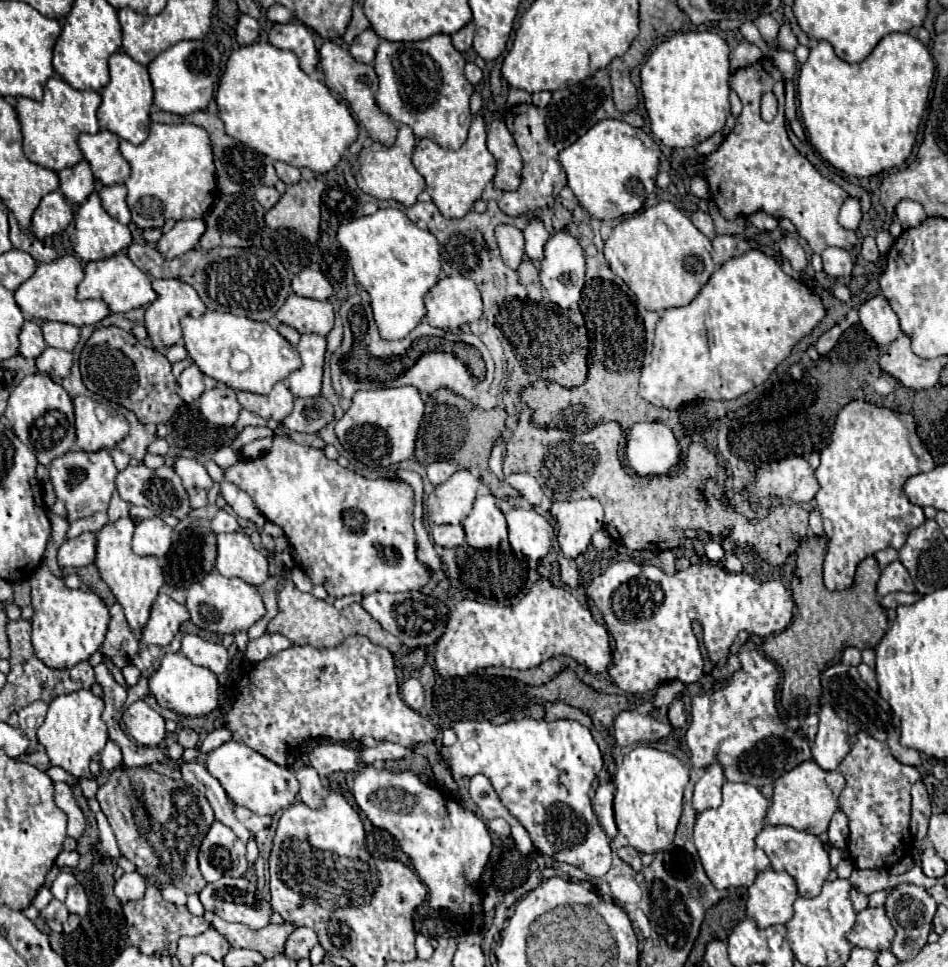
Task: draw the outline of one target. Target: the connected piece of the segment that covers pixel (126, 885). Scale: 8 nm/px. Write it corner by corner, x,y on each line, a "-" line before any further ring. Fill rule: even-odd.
137,872
131,874
123,874
117,882
115,882
115,894
121,902
129,902
129,900
139,900
145,894
145,882

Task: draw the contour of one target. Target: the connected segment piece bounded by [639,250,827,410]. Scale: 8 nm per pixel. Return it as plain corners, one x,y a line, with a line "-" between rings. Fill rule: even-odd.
749,250
727,260
701,288
691,304
663,312
657,330
651,364
641,370
639,394
653,406
675,410
691,400
731,400
763,384
781,362
793,352
795,344
813,332
827,316
821,298
805,284
787,276
781,266
761,250

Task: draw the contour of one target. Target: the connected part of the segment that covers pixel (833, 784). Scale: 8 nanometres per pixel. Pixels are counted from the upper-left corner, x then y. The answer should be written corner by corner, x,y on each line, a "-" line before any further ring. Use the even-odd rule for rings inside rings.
809,760
777,778
773,788
775,794
765,822
771,826
791,826
819,836
827,830
831,816
839,808
839,794
845,788
845,778
839,772
827,772

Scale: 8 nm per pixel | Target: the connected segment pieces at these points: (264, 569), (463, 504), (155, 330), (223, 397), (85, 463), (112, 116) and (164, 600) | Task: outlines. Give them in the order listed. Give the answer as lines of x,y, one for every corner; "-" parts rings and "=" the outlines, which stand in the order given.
243,530
217,534
217,564
215,570
227,578
241,578
251,586
261,586
269,578
267,558
255,550
=
459,468
427,498
427,516
433,524
461,524
471,512
481,478
477,472
=
165,278
165,280
153,280
153,290
159,294
155,302
151,302
145,310
145,328
149,332
149,340
155,350
165,350
171,348
181,340
181,326
179,320
183,316
201,316
205,312
205,304
201,302
199,294
195,292
193,286
177,280
177,278
=
225,384
205,390
199,398
199,412
215,426
235,426
241,412
237,392
=
107,450
69,452
69,454
53,460
49,466
49,472
51,472
51,482
53,482
57,498
65,502
69,522
75,522
75,520
87,518
95,512
107,510
111,494
115,490
115,476
117,476
117,468
=
115,52
109,58
109,72
111,72
111,80
101,92
103,102
97,110
99,126
131,144
143,144
149,136
149,126
151,126
149,112
153,106
153,84
149,80
149,72
145,66
137,64
125,52
=
161,592
157,596
153,608
151,608
149,622
143,628
141,644
143,646
149,646
149,644
167,646
167,644
171,644
179,626
185,620
189,620
189,610
185,608
185,604
179,604

